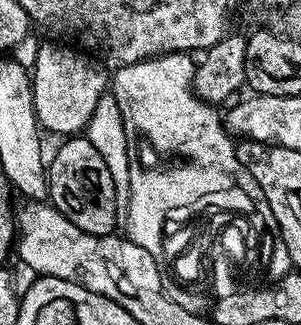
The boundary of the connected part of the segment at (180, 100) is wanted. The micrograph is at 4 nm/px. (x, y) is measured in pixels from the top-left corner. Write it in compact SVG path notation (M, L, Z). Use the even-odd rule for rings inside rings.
M162 53L159 57L136 61L133 65L121 65L115 70L116 74L111 74L110 96L116 100L124 123L135 123L137 127L144 129L157 151L178 155L185 163L201 161L200 169L204 173L209 173L209 178L222 179L226 183L235 183L242 187L256 187L256 181L245 171L242 163L238 163L236 145L217 106L207 105L192 91L197 62L191 61L190 58L188 53Z

